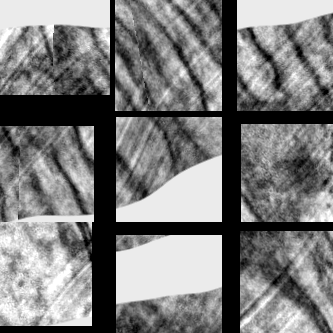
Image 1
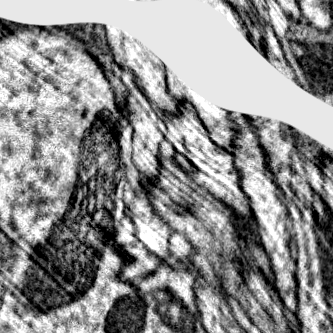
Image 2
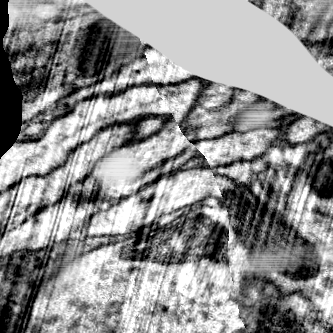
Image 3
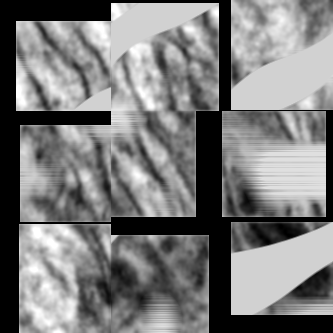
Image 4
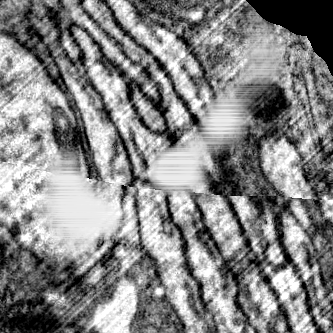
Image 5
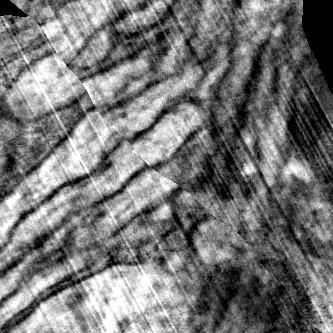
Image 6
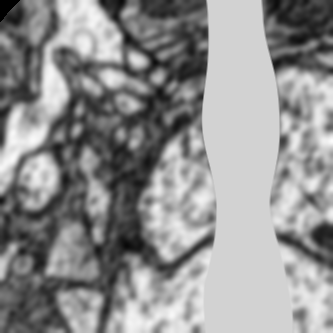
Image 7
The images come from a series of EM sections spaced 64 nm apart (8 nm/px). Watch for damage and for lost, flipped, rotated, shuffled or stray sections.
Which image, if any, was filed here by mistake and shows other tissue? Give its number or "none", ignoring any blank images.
7

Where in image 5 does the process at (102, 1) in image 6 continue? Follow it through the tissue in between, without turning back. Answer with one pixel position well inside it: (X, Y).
(283, 164)

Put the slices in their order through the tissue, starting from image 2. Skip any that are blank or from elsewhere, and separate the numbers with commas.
2, 3, 4, 5, 1, 6

